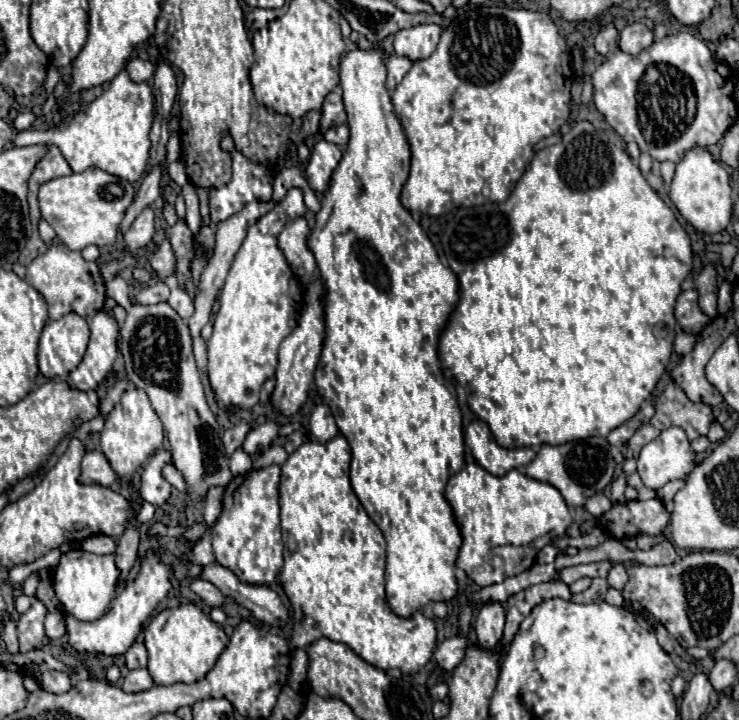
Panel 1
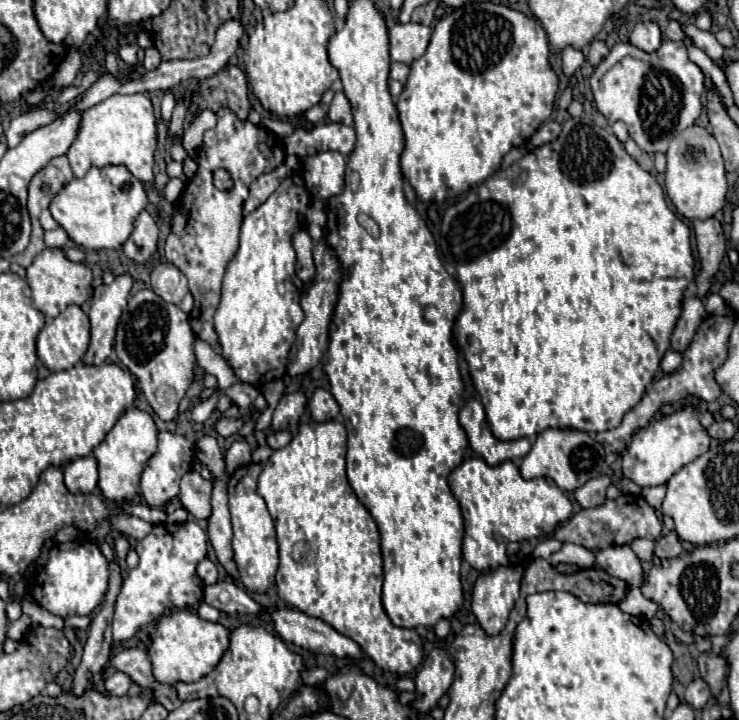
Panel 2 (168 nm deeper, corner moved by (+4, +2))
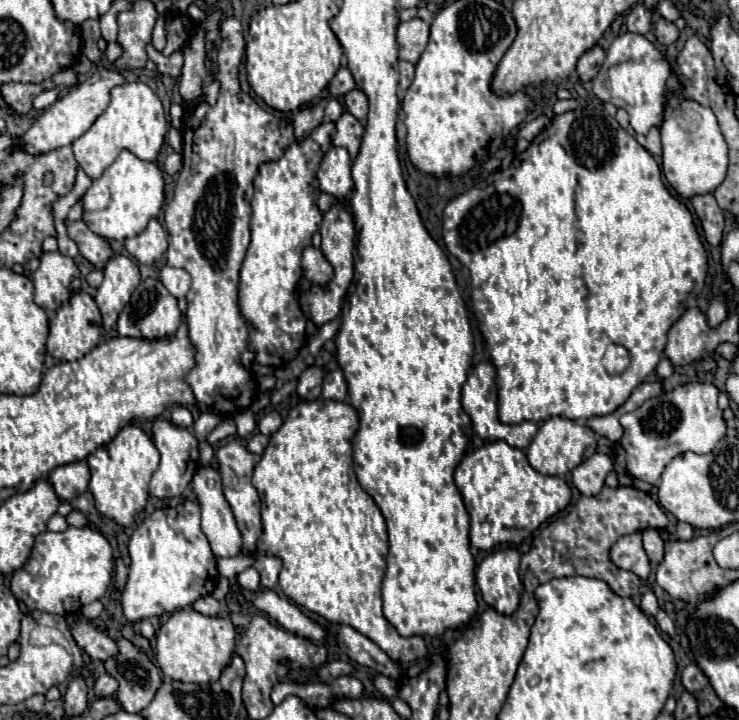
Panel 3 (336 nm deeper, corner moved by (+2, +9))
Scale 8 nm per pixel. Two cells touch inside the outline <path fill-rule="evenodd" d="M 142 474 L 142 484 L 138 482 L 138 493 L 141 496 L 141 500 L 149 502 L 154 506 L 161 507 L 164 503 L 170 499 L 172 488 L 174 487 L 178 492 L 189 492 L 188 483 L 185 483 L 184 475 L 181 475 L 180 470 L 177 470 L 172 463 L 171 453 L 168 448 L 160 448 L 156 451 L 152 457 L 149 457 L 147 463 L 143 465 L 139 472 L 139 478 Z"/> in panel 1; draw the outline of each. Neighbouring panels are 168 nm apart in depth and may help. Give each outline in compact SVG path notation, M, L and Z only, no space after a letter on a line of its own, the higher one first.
M166 447L160 448L152 457L149 457L139 472L139 478L142 474L142 484L138 482L137 485L141 500L149 502L157 508L170 499L172 492L172 485L164 479L162 474L162 469L169 462L172 462L170 451Z
M172 462L167 463L162 469L164 479L168 480L168 483L172 485L178 492L185 493L189 492L188 483L185 483L184 475L181 475L180 470L177 470Z

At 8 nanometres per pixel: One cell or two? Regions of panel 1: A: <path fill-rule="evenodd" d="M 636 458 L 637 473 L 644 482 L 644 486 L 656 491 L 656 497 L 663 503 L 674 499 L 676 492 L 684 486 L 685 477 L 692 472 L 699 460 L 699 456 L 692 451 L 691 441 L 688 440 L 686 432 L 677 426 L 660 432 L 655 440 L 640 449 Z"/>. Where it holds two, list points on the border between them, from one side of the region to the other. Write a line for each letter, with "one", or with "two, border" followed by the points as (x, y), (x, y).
A: two, border (684, 478), (671, 479), (656, 491)

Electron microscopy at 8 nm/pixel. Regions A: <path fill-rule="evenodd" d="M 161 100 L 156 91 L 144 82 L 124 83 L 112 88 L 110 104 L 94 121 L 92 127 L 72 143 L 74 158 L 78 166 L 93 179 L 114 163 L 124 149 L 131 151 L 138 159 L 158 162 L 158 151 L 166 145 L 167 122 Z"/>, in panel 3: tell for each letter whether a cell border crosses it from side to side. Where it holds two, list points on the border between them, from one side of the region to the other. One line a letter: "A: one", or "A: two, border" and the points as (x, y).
A: one

